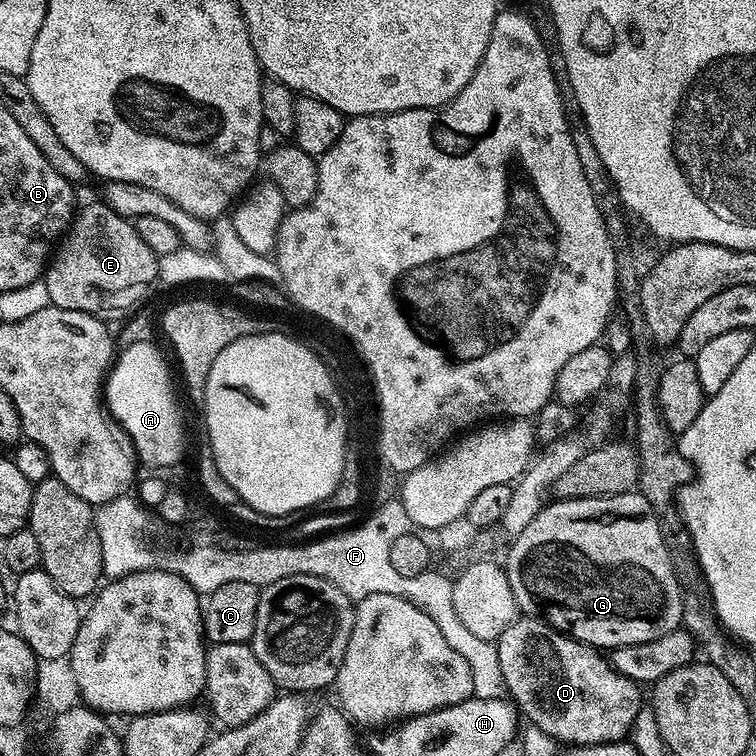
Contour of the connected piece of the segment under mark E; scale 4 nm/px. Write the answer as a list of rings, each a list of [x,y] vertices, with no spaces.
[[[103,202],[88,204],[75,213],[42,277],[51,307],[93,314],[105,314],[138,303],[148,284],[157,280],[158,257],[154,250],[138,238],[133,221],[114,214],[112,207]]]

